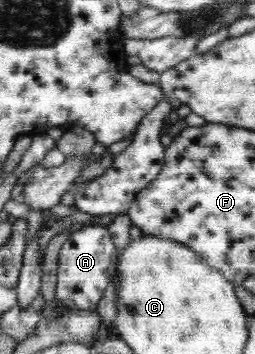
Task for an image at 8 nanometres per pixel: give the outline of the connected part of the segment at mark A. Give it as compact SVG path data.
M87 225L70 234L69 239L62 245L58 257L56 298L66 306L66 309L95 312L96 307L110 282L114 280L119 251L111 238L106 226Z

